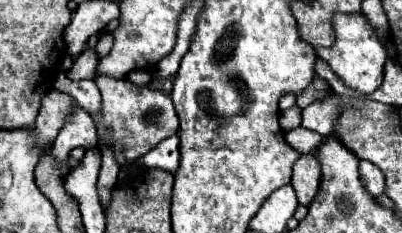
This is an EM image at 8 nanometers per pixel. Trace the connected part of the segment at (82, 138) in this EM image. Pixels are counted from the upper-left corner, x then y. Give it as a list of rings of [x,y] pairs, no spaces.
[[[74,103],[66,117],[64,127],[60,129],[52,145],[52,153],[58,165],[62,165],[68,159],[68,153],[74,147],[96,147],[96,145],[98,145],[98,135],[92,117],[78,103]]]

